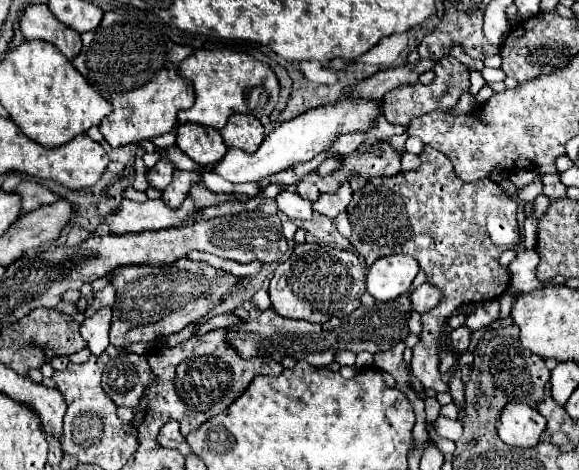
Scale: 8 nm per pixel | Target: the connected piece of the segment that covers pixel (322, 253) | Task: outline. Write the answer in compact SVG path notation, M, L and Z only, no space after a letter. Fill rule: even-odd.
M310 243L296 245L290 257L276 267L274 277L270 279L268 291L272 299L272 309L282 317L304 319L310 323L326 323L326 319L332 319L332 317L346 317L360 307L360 297L366 291L364 275L366 275L366 269L360 265L358 255L352 251L340 251L334 247L322 247L322 245L310 245Z

